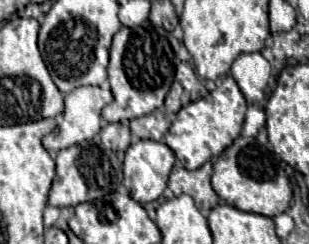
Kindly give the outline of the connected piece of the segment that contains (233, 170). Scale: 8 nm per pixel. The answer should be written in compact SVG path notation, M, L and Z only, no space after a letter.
M251 137L235 139L235 143L217 157L217 161L213 163L211 181L213 181L215 193L225 203L249 213L275 217L287 211L291 201L291 181L281 161L275 157L273 151L269 151L257 139L251 139Z

